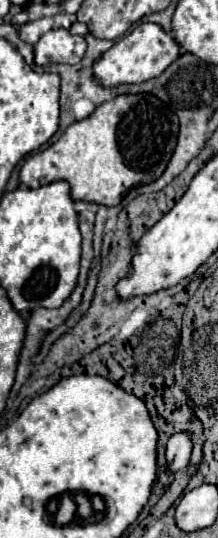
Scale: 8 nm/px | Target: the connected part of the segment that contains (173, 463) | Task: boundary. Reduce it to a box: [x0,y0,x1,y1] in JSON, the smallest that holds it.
[166,434,192,472]

